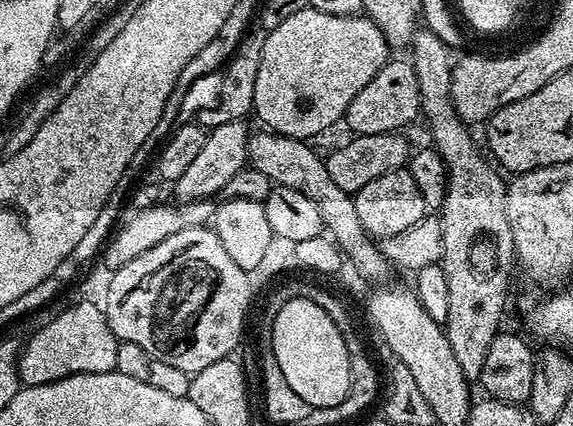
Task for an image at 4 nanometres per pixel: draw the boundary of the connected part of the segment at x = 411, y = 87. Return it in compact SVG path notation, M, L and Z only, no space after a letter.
M389 58L387 63L358 89L358 97L350 101L350 105L344 110L343 122L348 123L353 136L377 135L387 131L399 132L400 127L415 121L421 114L418 77L415 76L415 69L407 58Z

